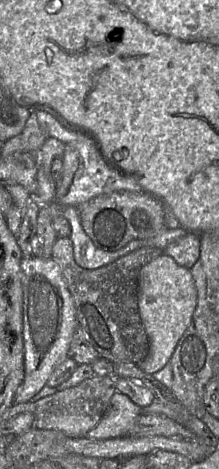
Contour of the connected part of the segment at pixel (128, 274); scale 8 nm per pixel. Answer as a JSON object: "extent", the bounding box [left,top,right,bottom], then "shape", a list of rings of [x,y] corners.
{"extent":[51,237,164,366],"shape":[[[69,237],[57,238],[53,245],[51,257],[59,264],[67,288],[73,297],[79,325],[99,356],[112,364],[132,363],[138,366],[149,353],[149,338],[139,314],[138,277],[142,267],[163,254],[164,250],[159,248],[142,247],[104,267],[89,270],[75,262],[73,243]]]}

